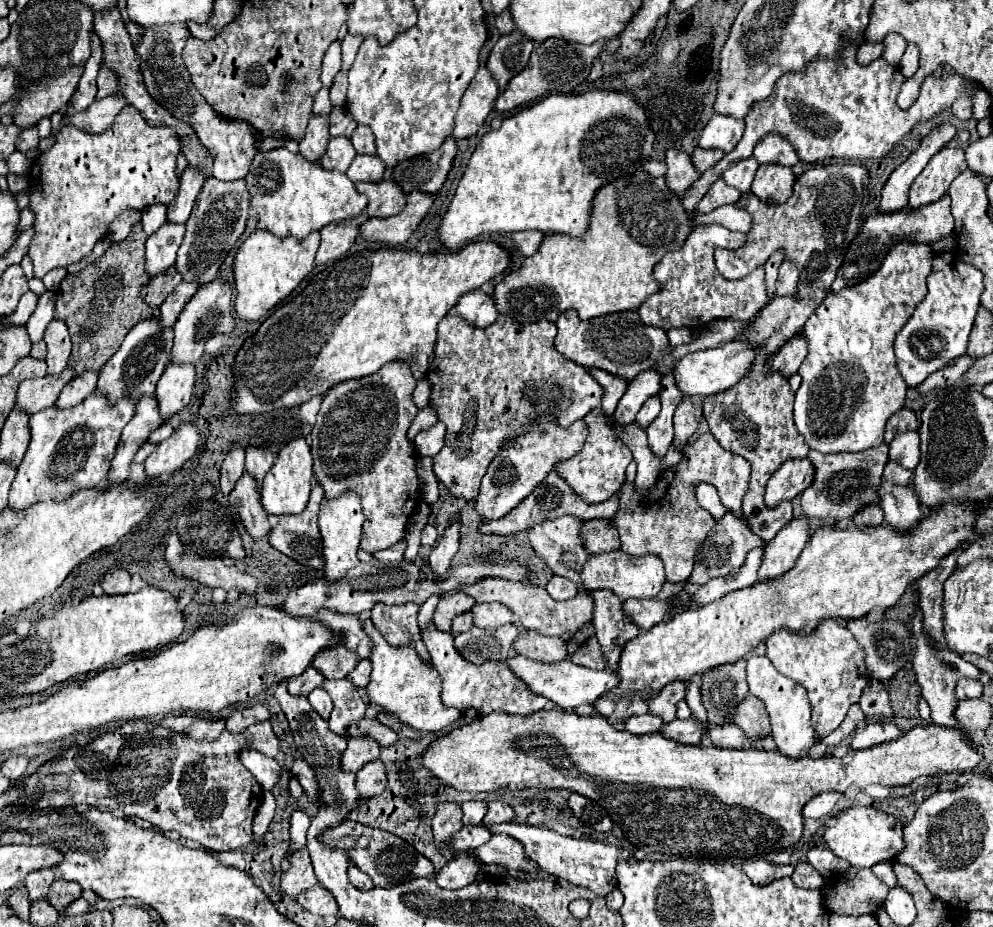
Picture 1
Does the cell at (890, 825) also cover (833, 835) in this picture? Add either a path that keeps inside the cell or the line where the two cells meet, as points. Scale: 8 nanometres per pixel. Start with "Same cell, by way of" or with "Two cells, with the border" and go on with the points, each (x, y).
Same cell, by way of (832, 833)

